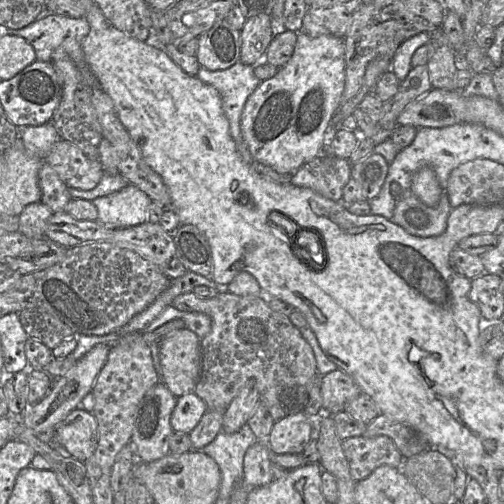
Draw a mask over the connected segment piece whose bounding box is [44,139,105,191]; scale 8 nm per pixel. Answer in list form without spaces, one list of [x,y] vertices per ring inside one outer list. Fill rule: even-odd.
[[[64,139],[59,140],[45,158],[70,188],[92,190],[105,174],[99,160],[90,160],[74,144]]]

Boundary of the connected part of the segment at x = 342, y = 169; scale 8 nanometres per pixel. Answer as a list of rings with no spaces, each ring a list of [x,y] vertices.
[[[321,153],[292,174],[290,184],[310,188],[332,201],[342,201],[343,188],[351,179],[349,159]]]

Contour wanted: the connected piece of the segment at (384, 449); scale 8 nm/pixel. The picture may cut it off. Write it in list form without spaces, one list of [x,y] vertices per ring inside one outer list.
[[[354,436],[342,441],[352,478],[358,482],[382,465],[402,468],[404,459],[388,436]]]

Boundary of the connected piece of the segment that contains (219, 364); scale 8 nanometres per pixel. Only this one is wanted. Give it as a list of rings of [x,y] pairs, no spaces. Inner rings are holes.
[[[220,290],[212,298],[201,299],[190,292],[176,296],[172,305],[180,311],[204,313],[211,318],[211,330],[201,340],[201,375],[194,391],[209,410],[225,412],[247,381],[255,380],[260,404],[265,406],[275,422],[304,412],[308,383],[322,376],[318,374],[313,350],[302,337],[301,331],[291,323],[289,317],[270,309],[267,296],[240,296]]]

